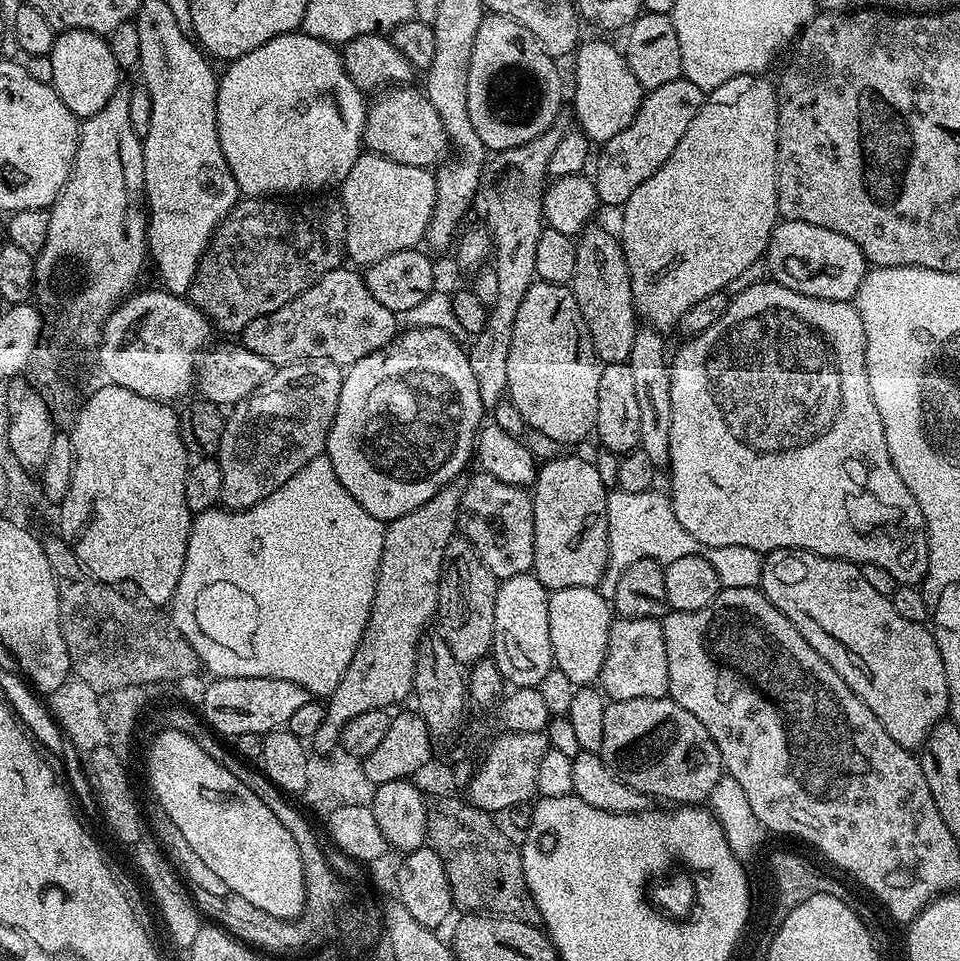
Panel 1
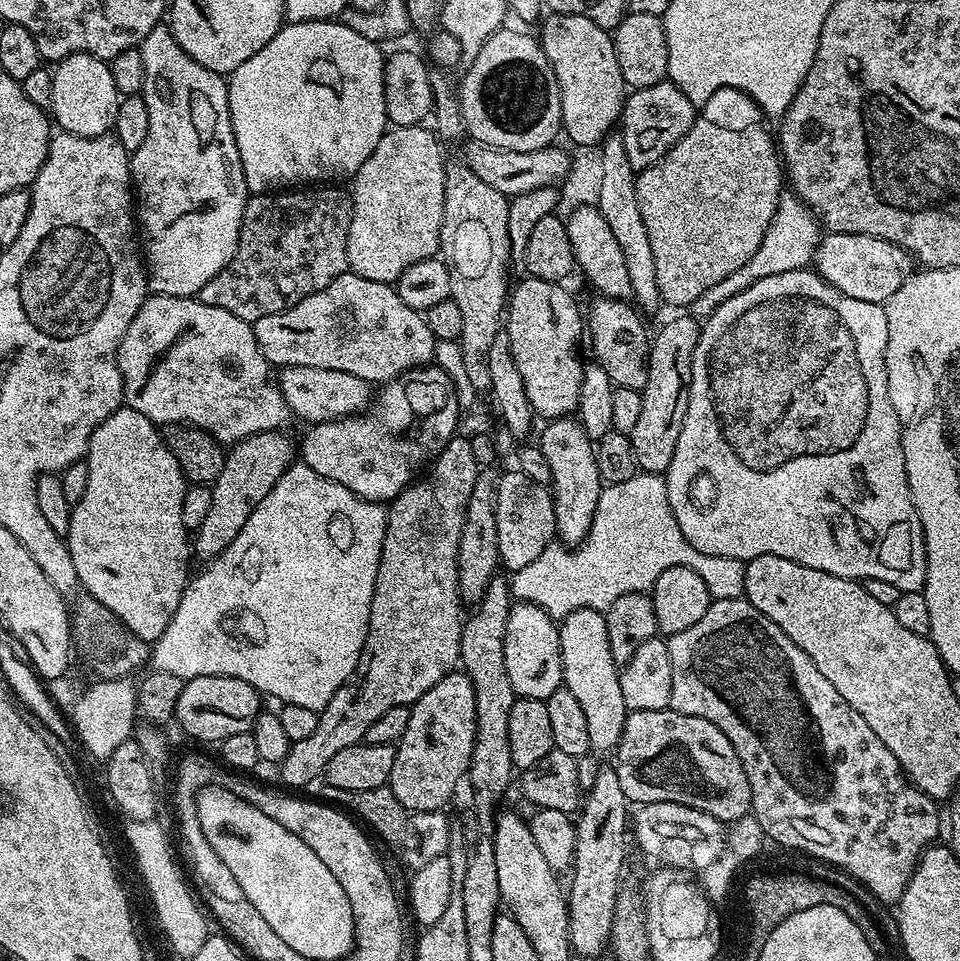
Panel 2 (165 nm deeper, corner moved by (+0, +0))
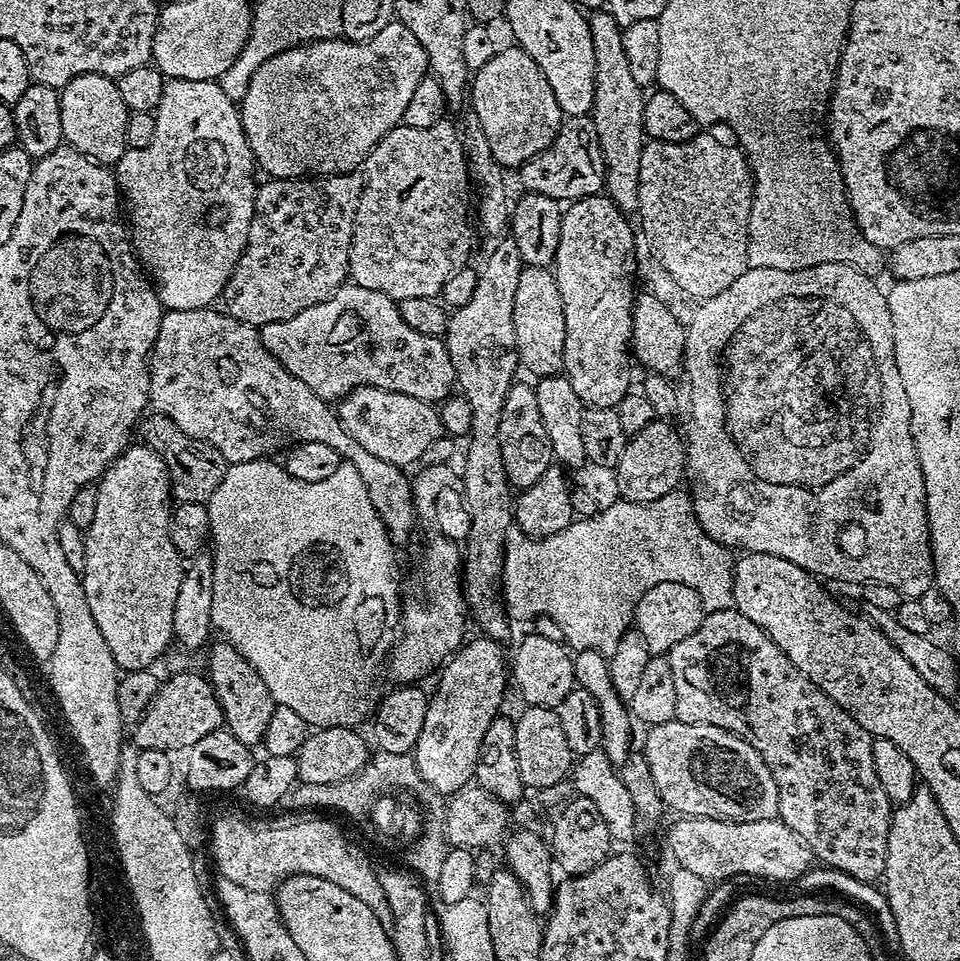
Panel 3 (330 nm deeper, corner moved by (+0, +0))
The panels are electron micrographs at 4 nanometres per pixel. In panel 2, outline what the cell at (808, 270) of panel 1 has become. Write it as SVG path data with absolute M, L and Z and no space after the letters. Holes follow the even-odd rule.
M828 232L816 246L814 271L830 286L834 286L843 296L858 298L862 302L874 302L887 305L889 298L899 290L914 271L914 261L906 250L866 234L846 234L845 232Z

